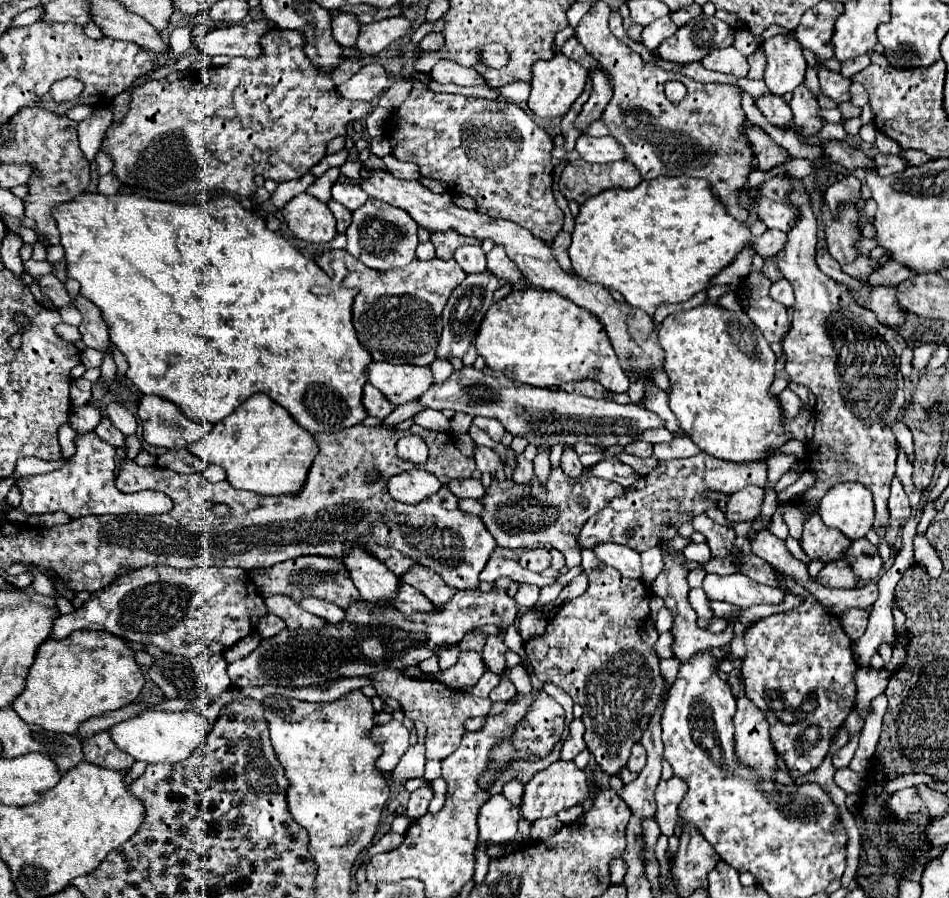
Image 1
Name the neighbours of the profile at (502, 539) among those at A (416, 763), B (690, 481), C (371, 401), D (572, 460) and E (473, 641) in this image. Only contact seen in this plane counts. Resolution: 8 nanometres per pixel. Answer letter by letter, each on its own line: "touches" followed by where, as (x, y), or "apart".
A: apart
B: touches (591, 516)
C: apart
D: touches (568, 474)
E: apart

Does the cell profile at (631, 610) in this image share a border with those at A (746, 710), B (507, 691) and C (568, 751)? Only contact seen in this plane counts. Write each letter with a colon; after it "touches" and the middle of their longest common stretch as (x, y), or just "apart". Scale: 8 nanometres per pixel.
A: apart
B: apart
C: touches (584, 732)

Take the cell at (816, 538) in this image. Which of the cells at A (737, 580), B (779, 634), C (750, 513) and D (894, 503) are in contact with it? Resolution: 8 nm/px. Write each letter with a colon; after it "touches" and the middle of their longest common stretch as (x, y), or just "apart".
A: apart
B: apart
C: apart
D: apart

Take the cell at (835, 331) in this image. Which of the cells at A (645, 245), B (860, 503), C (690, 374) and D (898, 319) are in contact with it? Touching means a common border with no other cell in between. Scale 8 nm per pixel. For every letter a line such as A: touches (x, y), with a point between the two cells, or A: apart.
A: touches (784, 245)
B: touches (855, 483)
C: touches (813, 426)
D: touches (869, 310)

